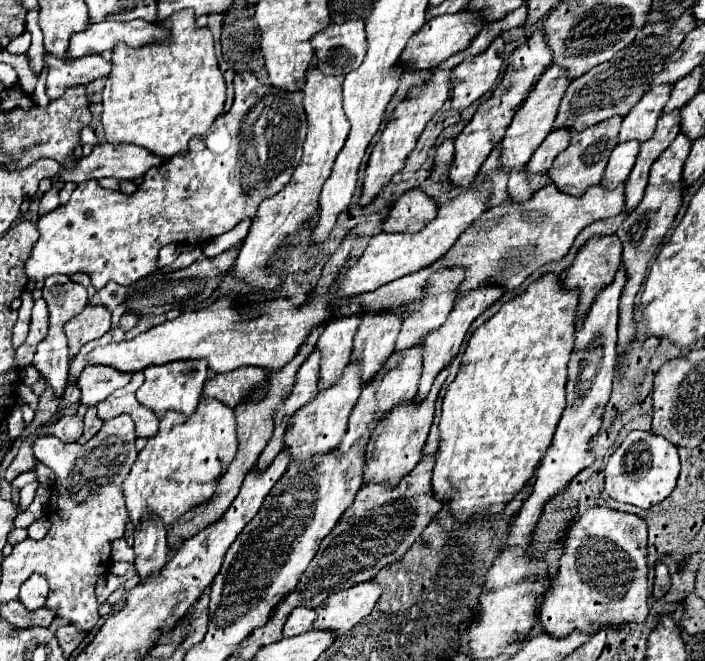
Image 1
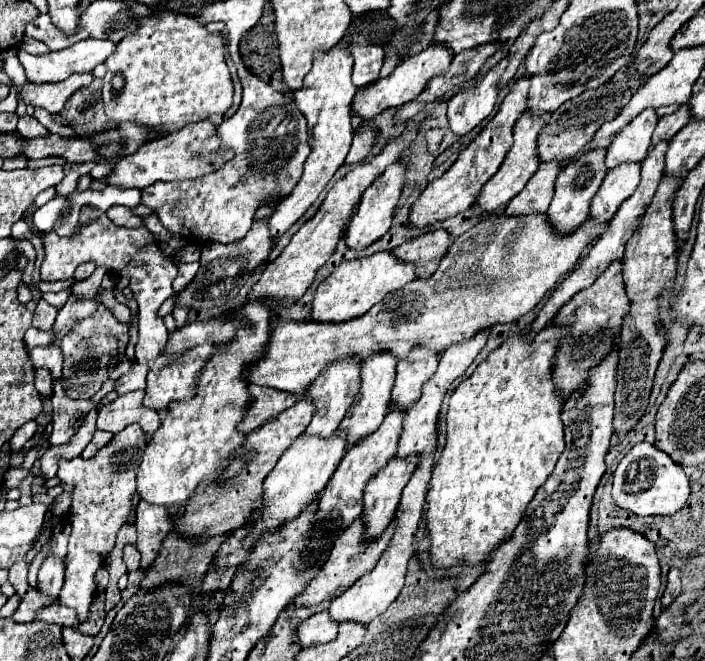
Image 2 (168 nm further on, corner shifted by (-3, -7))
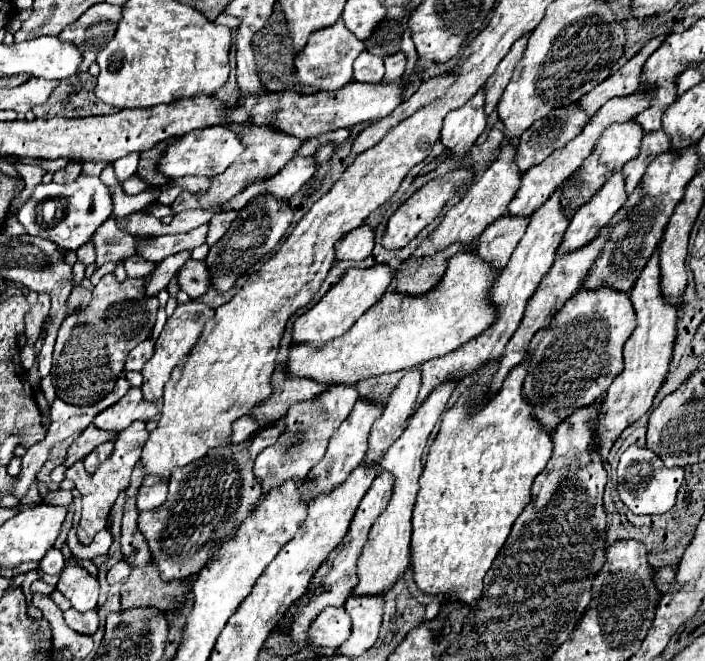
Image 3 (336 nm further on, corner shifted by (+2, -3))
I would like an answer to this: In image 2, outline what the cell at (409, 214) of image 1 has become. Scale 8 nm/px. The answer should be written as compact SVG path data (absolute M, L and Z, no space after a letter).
M434 230L396 246L392 252L396 252L396 258L408 258L408 262L416 262L420 266L422 278L432 274L432 270L436 270L446 250L448 250L448 232Z

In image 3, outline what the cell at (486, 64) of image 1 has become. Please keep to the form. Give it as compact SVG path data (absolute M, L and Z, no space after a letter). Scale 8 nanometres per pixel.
M479 90L471 102L447 114L441 130L441 142L451 152L453 160L463 160L485 130L483 102L483 90Z

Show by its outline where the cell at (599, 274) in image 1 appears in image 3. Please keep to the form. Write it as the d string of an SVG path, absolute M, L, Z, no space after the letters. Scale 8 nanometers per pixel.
M607 286L599 290L579 290L551 320L549 328L539 330L529 344L529 370L523 384L523 398L533 406L533 418L545 432L553 432L559 422L575 410L595 404L607 394L607 388L623 370L623 344L637 326L635 310L627 294L619 294Z

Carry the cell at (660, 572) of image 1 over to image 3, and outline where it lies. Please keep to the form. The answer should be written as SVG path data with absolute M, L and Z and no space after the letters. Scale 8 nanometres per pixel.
M661 566L653 570L653 582L661 594L665 594L671 588L671 582L675 582L675 568L673 566Z

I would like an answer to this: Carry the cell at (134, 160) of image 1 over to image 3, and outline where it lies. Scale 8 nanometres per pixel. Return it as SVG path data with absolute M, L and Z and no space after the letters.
M211 126L211 128L201 128L193 130L187 136L177 138L161 156L159 160L159 172L163 172L169 178L181 178L187 174L193 176L215 176L223 174L235 160L237 156L245 150L241 136L235 130L229 130L225 126Z

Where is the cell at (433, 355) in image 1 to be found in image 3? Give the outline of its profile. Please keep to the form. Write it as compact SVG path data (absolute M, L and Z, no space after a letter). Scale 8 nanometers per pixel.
M447 382L447 386L441 386L439 390L435 390L435 394L415 410L415 414L409 420L407 430L401 434L401 438L397 442L391 444L391 448L383 456L383 462L381 462L383 470L387 470L395 476L393 496L389 500L387 510L373 524L367 544L359 556L359 564L357 564L359 566L359 586L353 590L355 594L385 594L397 582L397 578L409 568L411 512L413 512L413 504L415 504L415 498L419 492L419 476L423 472L421 456L423 456L427 438L429 438L431 430L435 428L441 412L445 410L453 388L455 388L455 382Z

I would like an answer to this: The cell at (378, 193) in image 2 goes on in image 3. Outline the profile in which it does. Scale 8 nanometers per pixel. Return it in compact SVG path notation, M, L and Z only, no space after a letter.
M363 224L359 230L353 230L351 234L345 234L343 240L335 244L335 260L353 260L363 262L371 256L375 242L375 232Z

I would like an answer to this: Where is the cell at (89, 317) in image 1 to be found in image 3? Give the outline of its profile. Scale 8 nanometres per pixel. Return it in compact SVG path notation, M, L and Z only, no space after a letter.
M107 274L93 288L89 306L67 316L59 328L51 368L53 386L63 402L75 406L91 406L103 400L115 388L115 380L125 366L129 350L151 336L157 320L159 300L145 294L143 310L143 292L145 278L125 278L123 282L117 282L115 274Z

